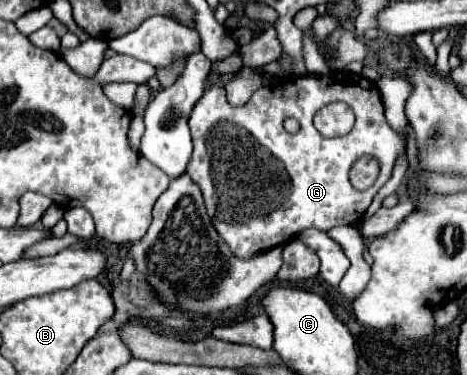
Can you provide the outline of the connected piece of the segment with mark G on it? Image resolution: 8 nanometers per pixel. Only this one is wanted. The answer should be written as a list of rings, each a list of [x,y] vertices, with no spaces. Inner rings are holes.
[[[329,72],[327,76],[319,78],[299,76],[287,78],[285,82],[265,84],[265,88],[257,90],[245,106],[237,108],[227,104],[225,88],[211,86],[209,92],[205,92],[205,96],[197,102],[197,108],[193,108],[189,128],[193,136],[193,156],[187,166],[187,172],[201,186],[207,214],[215,230],[219,232],[223,242],[231,248],[231,252],[243,260],[255,256],[257,252],[275,248],[281,242],[287,244],[289,240],[293,240],[293,236],[297,236],[305,228],[317,228],[327,232],[335,226],[359,224],[373,196],[391,178],[397,154],[405,150],[405,140],[385,122],[383,102],[377,86],[363,76],[359,80],[355,74],[347,72]],[[331,102],[345,102],[349,104],[349,108],[353,108],[355,114],[353,130],[339,138],[323,138],[313,126],[313,116]],[[287,116],[297,118],[299,122],[297,134],[289,134],[283,128],[283,120]],[[267,118],[277,118],[269,132]],[[359,156],[373,156],[381,164],[381,174],[369,190],[355,190],[349,182],[349,170]]]

